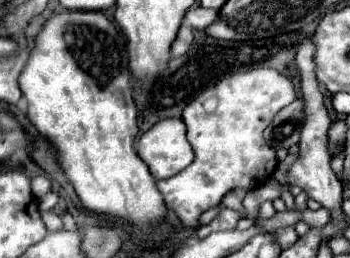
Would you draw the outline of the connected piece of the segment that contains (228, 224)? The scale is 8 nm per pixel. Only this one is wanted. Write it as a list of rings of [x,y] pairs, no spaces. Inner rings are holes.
[[[226,208],[226,210],[220,212],[220,216],[218,216],[216,220],[212,220],[208,226],[202,226],[202,228],[200,228],[200,230],[202,230],[202,238],[206,238],[208,234],[218,232],[218,230],[234,230],[234,226],[238,224],[238,220],[240,220],[238,212]]]

